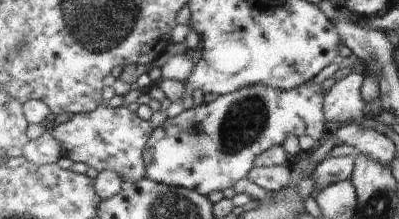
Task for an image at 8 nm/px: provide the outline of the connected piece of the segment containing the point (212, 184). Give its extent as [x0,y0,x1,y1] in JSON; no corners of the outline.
[146,80,331,196]

